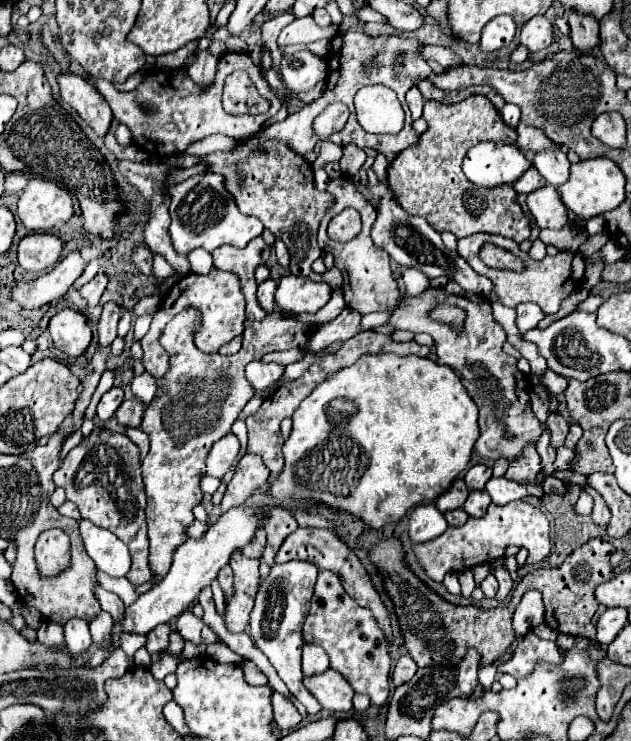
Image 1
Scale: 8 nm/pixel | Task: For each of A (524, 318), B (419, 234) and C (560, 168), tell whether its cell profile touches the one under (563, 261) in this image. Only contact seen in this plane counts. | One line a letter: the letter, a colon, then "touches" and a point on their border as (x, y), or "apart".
A: touches (533, 302)
B: touches (475, 270)
C: apart

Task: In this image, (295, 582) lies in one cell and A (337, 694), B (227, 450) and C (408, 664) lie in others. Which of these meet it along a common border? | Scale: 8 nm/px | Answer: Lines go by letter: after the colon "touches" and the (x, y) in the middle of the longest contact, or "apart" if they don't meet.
A: touches (311, 693)
B: apart
C: apart

